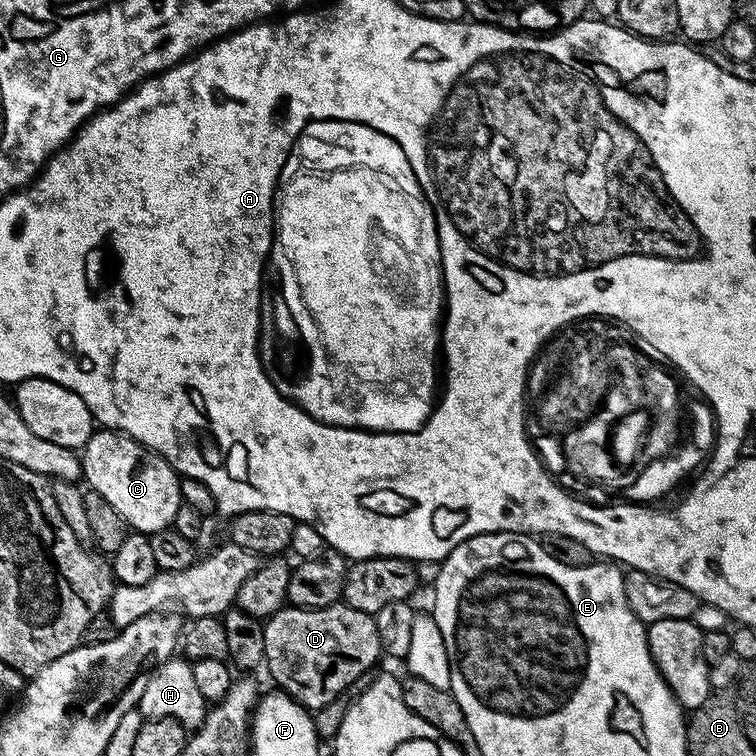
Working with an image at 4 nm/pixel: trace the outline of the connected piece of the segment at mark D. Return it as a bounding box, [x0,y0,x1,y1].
[264,602,382,710]

